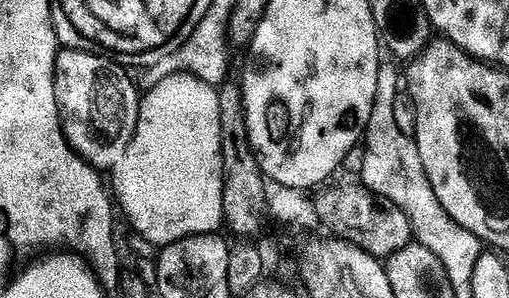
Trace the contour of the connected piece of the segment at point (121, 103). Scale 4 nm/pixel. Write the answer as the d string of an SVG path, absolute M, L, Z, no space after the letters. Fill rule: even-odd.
M62 49L54 64L54 90L58 104L58 118L62 120L62 130L66 141L79 153L84 161L99 171L113 171L116 163L124 159L124 151L128 143L132 143L136 123L138 122L138 107L140 92L134 86L129 72L122 66L108 59L100 59L96 55L88 55L79 49Z

